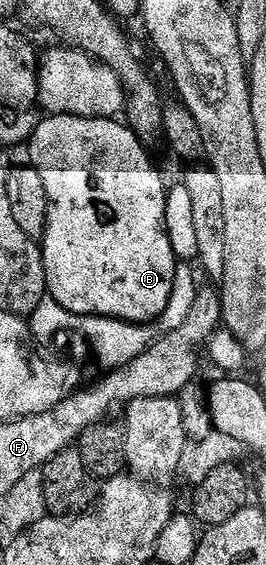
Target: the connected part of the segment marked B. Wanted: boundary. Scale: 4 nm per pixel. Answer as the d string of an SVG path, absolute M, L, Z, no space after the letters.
M50 115L39 122L38 128L28 140L30 147L29 166L35 167L44 180L44 193L48 193L48 213L46 214L46 234L40 240L42 260L46 270L46 290L49 298L55 299L64 309L74 315L97 315L104 319L116 319L124 323L146 325L161 320L174 292L174 278L180 266L172 253L172 241L166 232L166 193L168 183L162 180L160 172L154 168L150 155L141 138L130 130L125 122L117 118L85 119L75 115Z

